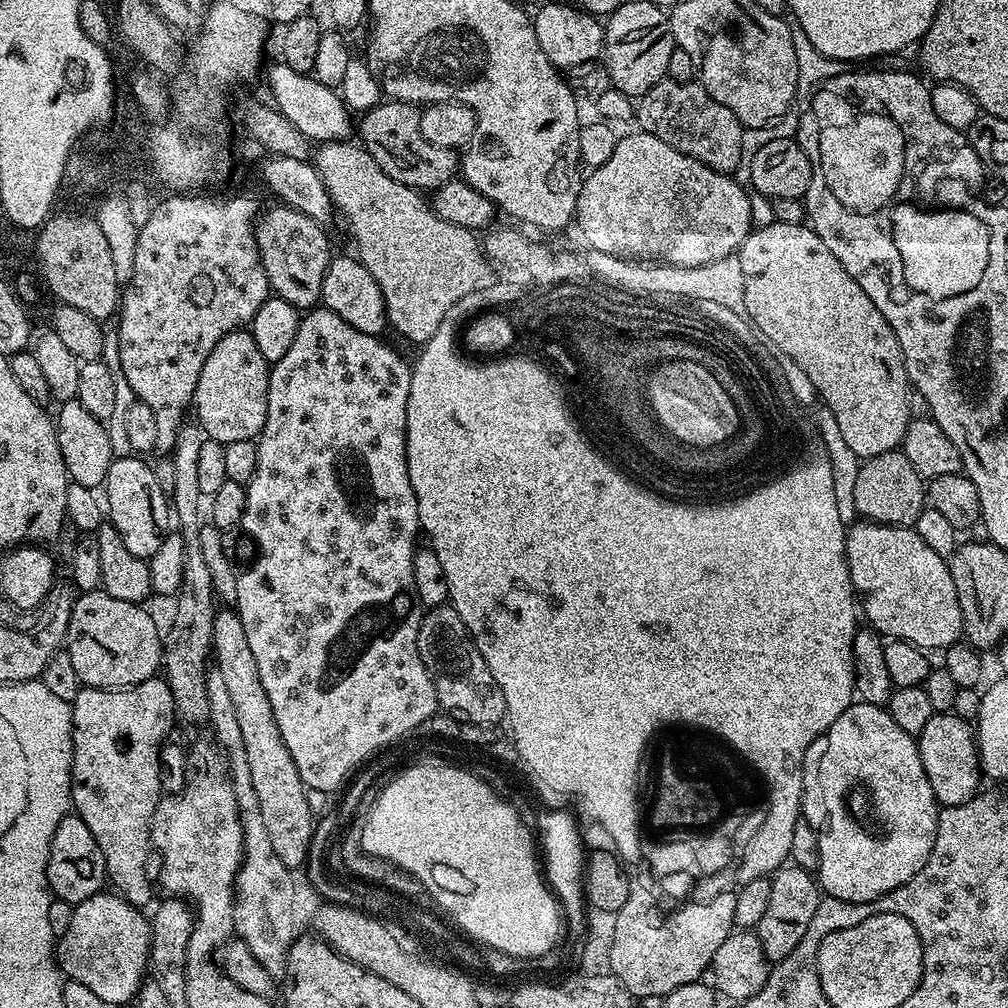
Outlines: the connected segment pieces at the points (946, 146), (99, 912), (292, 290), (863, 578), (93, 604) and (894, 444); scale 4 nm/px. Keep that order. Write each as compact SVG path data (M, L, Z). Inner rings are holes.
M872 70L872 78L868 78L868 86L874 94L880 94L884 98L884 104L890 108L890 112L900 122L900 138L902 138L902 164L906 160L916 158L932 158L932 156L948 156L952 146L958 144L958 130L954 126L946 126L938 114L934 114L934 102L930 102L930 88L919 75L912 72L882 72Z
M102 890L75 905L70 926L58 938L58 967L67 979L82 982L105 1006L135 1001L149 971L152 926L149 917L115 891Z
M279 206L259 213L254 224L260 261L266 270L269 289L301 310L311 310L321 303L322 284L334 251L328 245L325 229L315 220L291 206Z
M871 522L853 523L851 527L847 529L844 537L844 553L848 559L848 569L850 570L853 589L858 593L859 599L862 601L863 615L864 612L868 615L869 621L867 620L867 623L871 625L875 631L879 632L881 637L905 640L906 642L910 642L915 648L925 650L937 648L937 650L943 650L957 643L957 641L964 636L964 619L962 618L962 610L958 606L958 590L954 590L954 578L948 569L949 561L945 559L945 557L934 554L934 550L930 550L930 546L926 546L926 542L922 542L922 538L918 538L915 527L896 527L890 524Z
M103 590L80 592L75 597L69 618L66 651L81 685L119 690L140 684L143 680L151 680L161 671L162 632L160 636L155 618L146 609L139 604L122 602L122 598L110 598L110 594Z
M771 223L761 228L759 225L749 232L738 249L746 310L753 329L767 343L769 340L780 356L792 358L810 378L823 407L834 414L846 446L850 446L861 461L899 449L904 443L910 419L906 406L910 381L894 330L890 330L878 306L866 298L866 290L842 270L842 262L826 250L826 242L822 242L807 223Z

